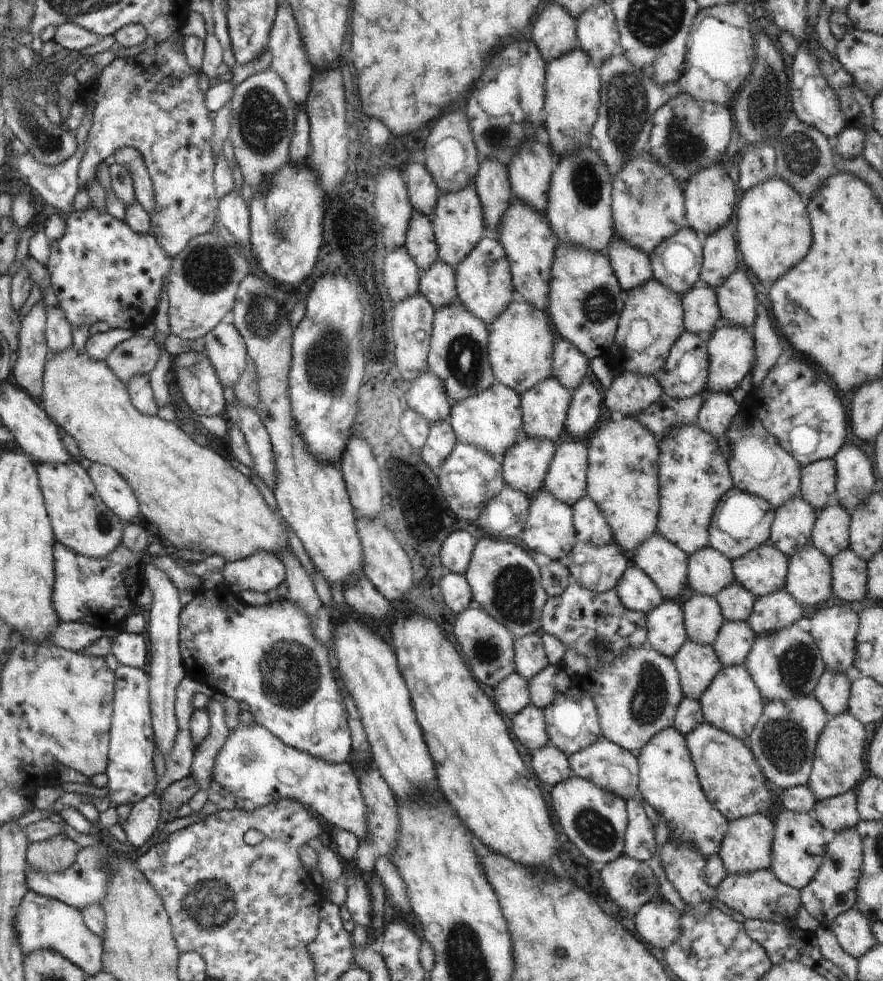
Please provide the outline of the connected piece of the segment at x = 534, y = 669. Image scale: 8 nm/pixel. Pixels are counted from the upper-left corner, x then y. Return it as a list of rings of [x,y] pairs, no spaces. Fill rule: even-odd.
[[[534,633],[516,638],[513,646],[514,672],[524,679],[533,678],[548,665],[541,639]]]

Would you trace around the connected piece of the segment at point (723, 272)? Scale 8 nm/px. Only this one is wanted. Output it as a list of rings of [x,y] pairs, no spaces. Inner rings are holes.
[[[721,227],[701,238],[702,261],[699,280],[711,290],[721,287],[725,278],[735,272],[737,252],[731,227]]]

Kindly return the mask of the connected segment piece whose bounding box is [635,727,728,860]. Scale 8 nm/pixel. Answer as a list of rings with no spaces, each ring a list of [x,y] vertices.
[[[667,727],[655,733],[635,755],[638,760],[638,794],[665,820],[668,836],[677,845],[697,851],[705,860],[711,854],[718,854],[728,820],[705,798],[683,735],[673,727]]]

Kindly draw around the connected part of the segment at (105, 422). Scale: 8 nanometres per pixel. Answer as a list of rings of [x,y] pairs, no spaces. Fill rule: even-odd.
[[[69,345],[65,350],[53,353],[49,350],[49,357],[45,359],[42,372],[42,396],[41,408],[46,415],[58,426],[59,430],[69,434],[75,444],[79,448],[79,452],[91,463],[101,463],[118,472],[123,480],[129,485],[132,495],[138,504],[138,509],[143,520],[143,524],[155,524],[157,530],[164,537],[165,545],[168,549],[189,549],[194,553],[203,553],[205,556],[217,555],[221,556],[226,563],[230,563],[242,558],[247,558],[250,554],[257,551],[265,551],[274,554],[278,558],[281,551],[290,551],[287,545],[285,532],[280,524],[282,522],[280,516],[276,516],[265,505],[263,498],[259,495],[257,489],[251,484],[249,478],[239,473],[237,469],[232,468],[232,464],[223,456],[215,453],[207,447],[197,445],[191,435],[181,431],[181,426],[176,422],[165,421],[157,417],[157,415],[141,414],[129,400],[127,389],[109,368],[106,367],[105,361],[96,361],[89,358],[84,349],[75,350],[73,345]]]

